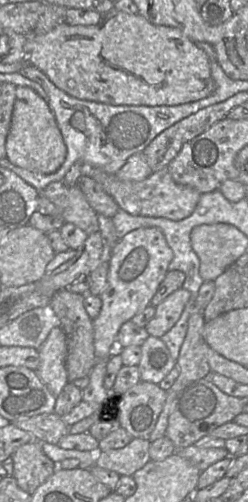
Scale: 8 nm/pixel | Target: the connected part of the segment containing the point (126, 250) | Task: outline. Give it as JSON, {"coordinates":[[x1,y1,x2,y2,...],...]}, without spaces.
{"coordinates":[[155,227,135,229,115,243,109,258,107,286,100,295,101,311,93,321,97,360,108,360,120,352,117,348,117,335,121,326,151,304,153,296,169,271,172,259,173,251,165,235]]}

